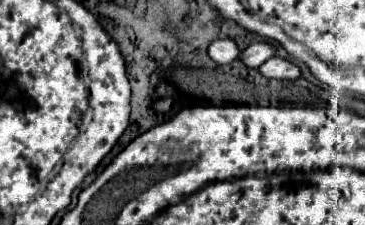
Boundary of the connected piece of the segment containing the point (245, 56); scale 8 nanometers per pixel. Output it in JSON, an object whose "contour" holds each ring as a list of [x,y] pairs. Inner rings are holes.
{"contour":[[[255,42],[245,52],[241,52],[241,60],[249,68],[259,68],[263,62],[267,62],[271,56],[275,56],[275,46],[269,42]]]}

